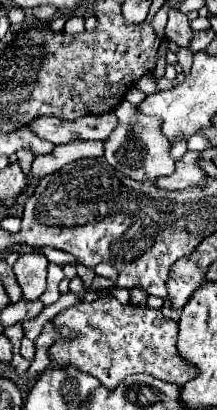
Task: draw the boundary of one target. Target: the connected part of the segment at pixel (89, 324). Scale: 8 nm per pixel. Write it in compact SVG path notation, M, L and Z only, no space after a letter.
M102 295L100 299L86 303L80 301L54 317L54 325L70 327L74 339L58 339L48 351L50 359L58 365L74 365L80 371L94 375L104 387L116 387L124 377L134 373L148 373L166 383L184 385L196 375L196 367L190 367L176 349L178 323L166 319L162 311L150 307L122 305L112 295Z

